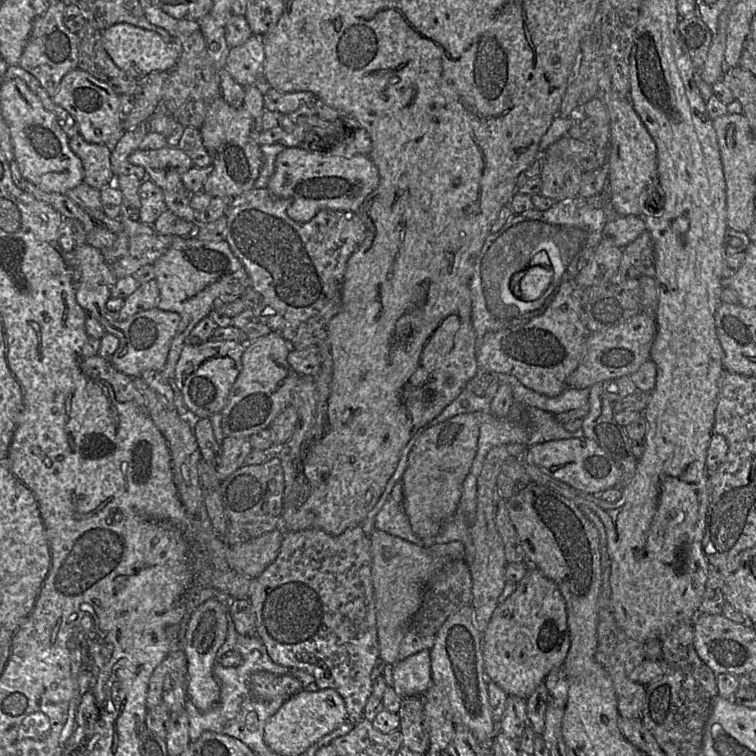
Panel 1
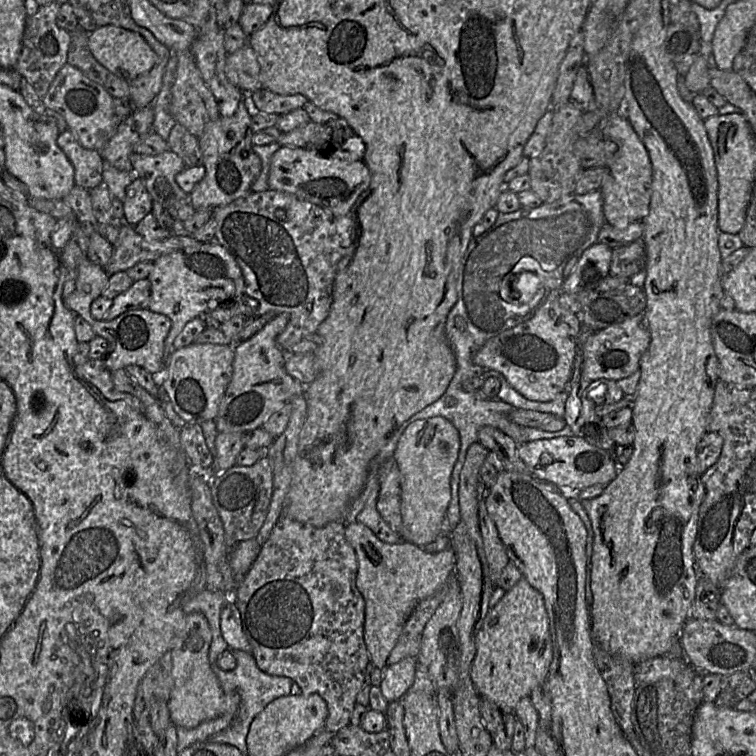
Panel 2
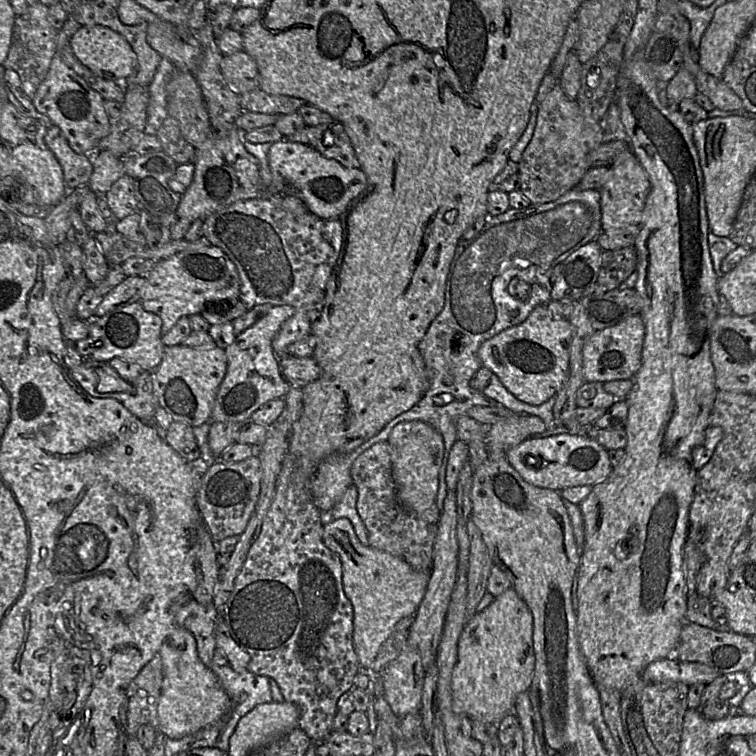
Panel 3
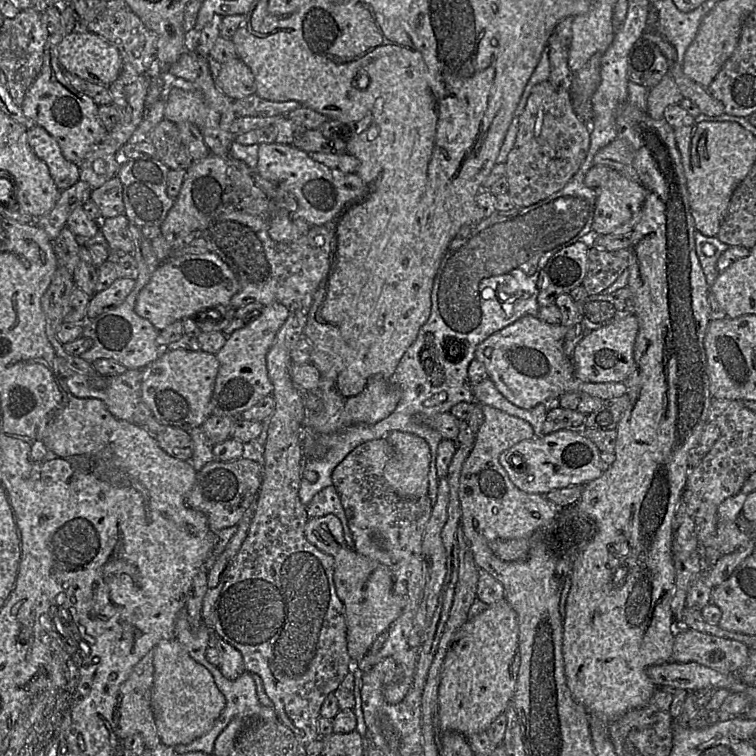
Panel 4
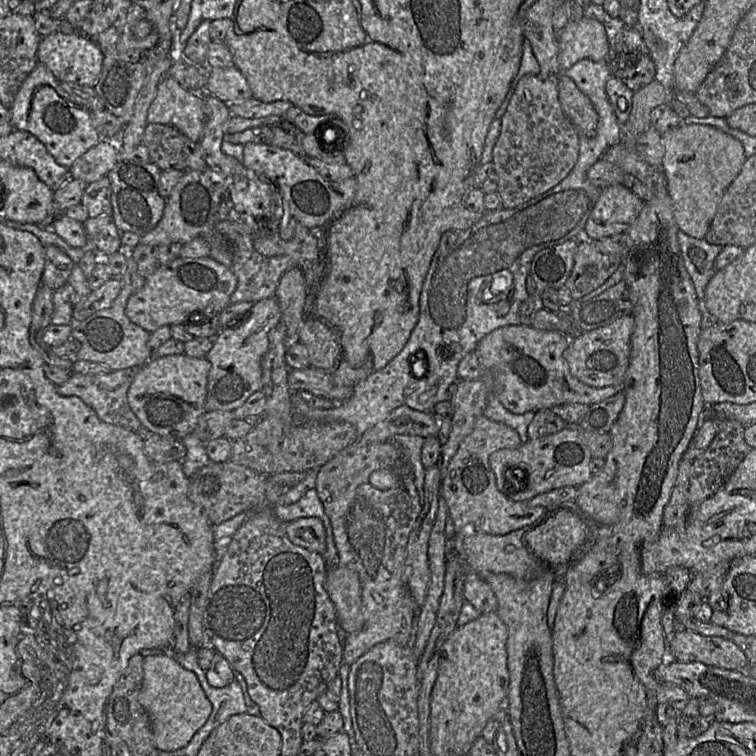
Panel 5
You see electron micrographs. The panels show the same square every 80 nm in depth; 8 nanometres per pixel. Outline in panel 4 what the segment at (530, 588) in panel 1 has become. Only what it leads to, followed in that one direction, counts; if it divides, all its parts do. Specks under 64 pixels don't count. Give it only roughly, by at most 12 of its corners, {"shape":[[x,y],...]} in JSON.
{"shape":[[503,598],[453,636],[440,732],[485,731],[512,703],[517,614]]}

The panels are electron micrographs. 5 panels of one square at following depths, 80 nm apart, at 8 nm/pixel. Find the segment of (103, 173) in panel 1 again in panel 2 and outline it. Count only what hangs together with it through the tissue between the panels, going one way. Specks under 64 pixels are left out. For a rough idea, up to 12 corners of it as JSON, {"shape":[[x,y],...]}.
{"shape":[[69,130],[57,145],[74,167],[76,186],[102,185],[106,163]]}

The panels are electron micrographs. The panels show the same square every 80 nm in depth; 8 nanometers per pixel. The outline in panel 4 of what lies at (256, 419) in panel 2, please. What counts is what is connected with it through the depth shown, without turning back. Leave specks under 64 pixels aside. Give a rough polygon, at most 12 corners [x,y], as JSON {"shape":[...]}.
{"shape":[[265,305],[227,336],[213,415],[240,419],[272,395],[266,357],[289,313]]}

